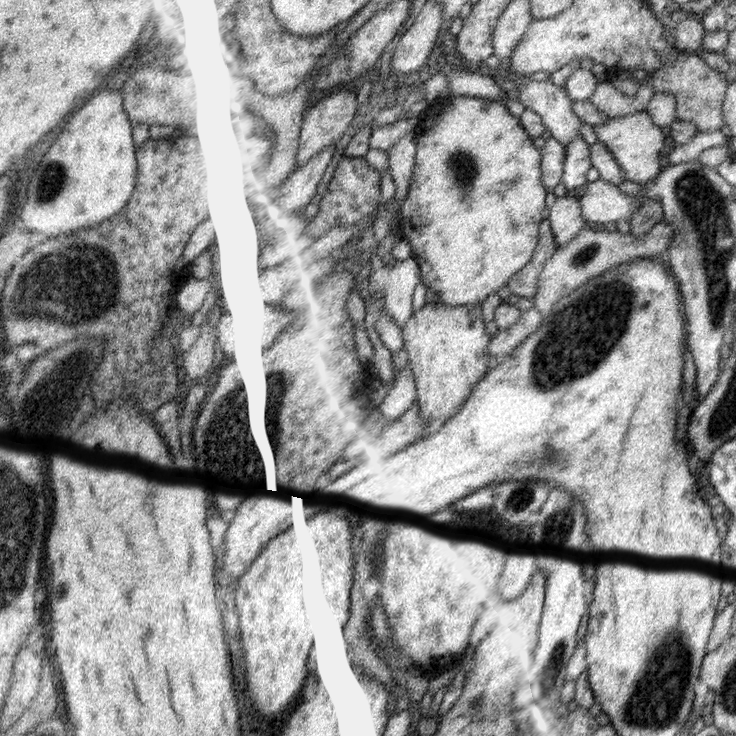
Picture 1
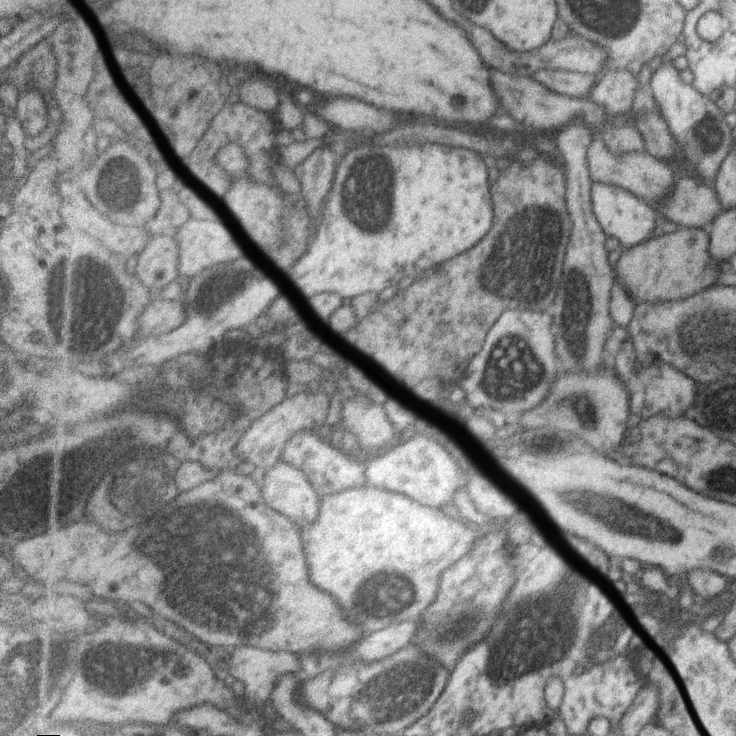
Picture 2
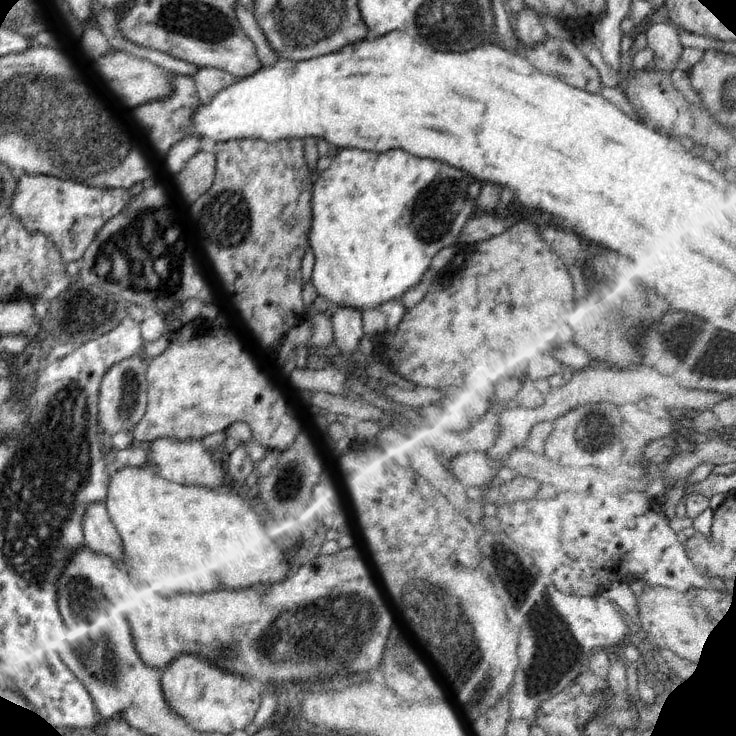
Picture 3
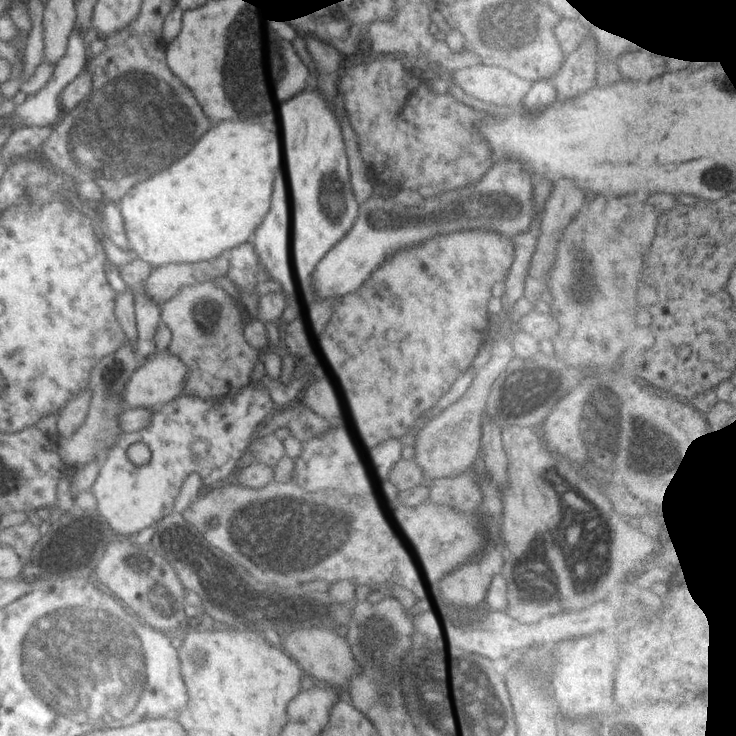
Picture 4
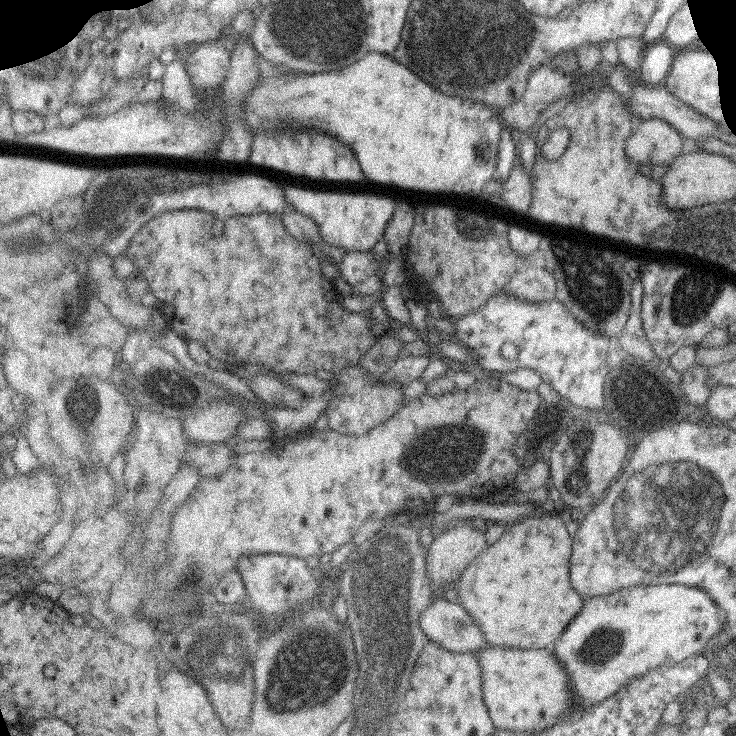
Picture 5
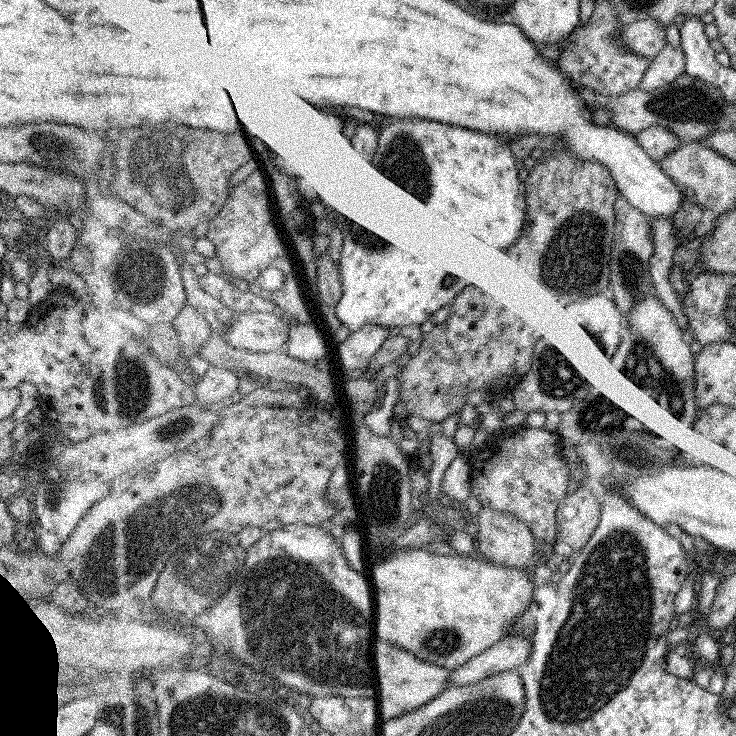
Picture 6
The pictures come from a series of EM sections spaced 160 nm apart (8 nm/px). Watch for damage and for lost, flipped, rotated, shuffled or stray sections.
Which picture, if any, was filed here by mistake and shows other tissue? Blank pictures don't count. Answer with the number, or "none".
1

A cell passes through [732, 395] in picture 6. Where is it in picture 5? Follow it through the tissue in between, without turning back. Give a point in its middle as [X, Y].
[680, 307]

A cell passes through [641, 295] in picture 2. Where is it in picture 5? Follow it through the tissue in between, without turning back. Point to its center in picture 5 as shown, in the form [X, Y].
[699, 178]

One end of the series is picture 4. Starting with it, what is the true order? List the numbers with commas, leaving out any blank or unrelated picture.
4, 5, 3, 6, 2

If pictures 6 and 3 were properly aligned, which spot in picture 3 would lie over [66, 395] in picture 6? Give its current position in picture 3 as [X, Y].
[605, 568]

